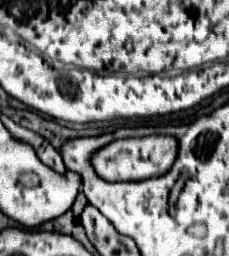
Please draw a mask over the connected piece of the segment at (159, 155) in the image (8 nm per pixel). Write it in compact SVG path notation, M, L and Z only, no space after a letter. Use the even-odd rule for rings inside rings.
M149 135L141 139L119 139L97 151L91 159L99 177L107 181L141 181L149 177L159 177L171 169L177 157L177 141L169 135Z

